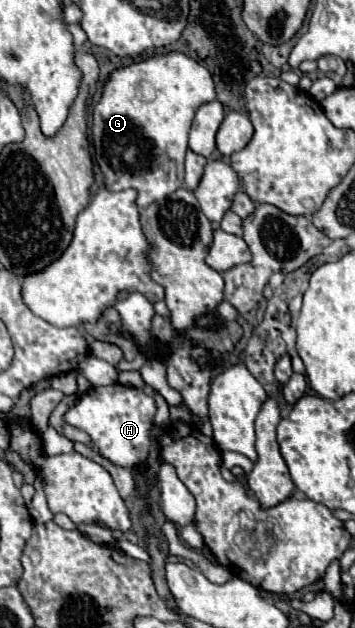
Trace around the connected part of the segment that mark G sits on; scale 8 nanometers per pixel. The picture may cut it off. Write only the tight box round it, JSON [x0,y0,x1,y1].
[93,53,215,207]

